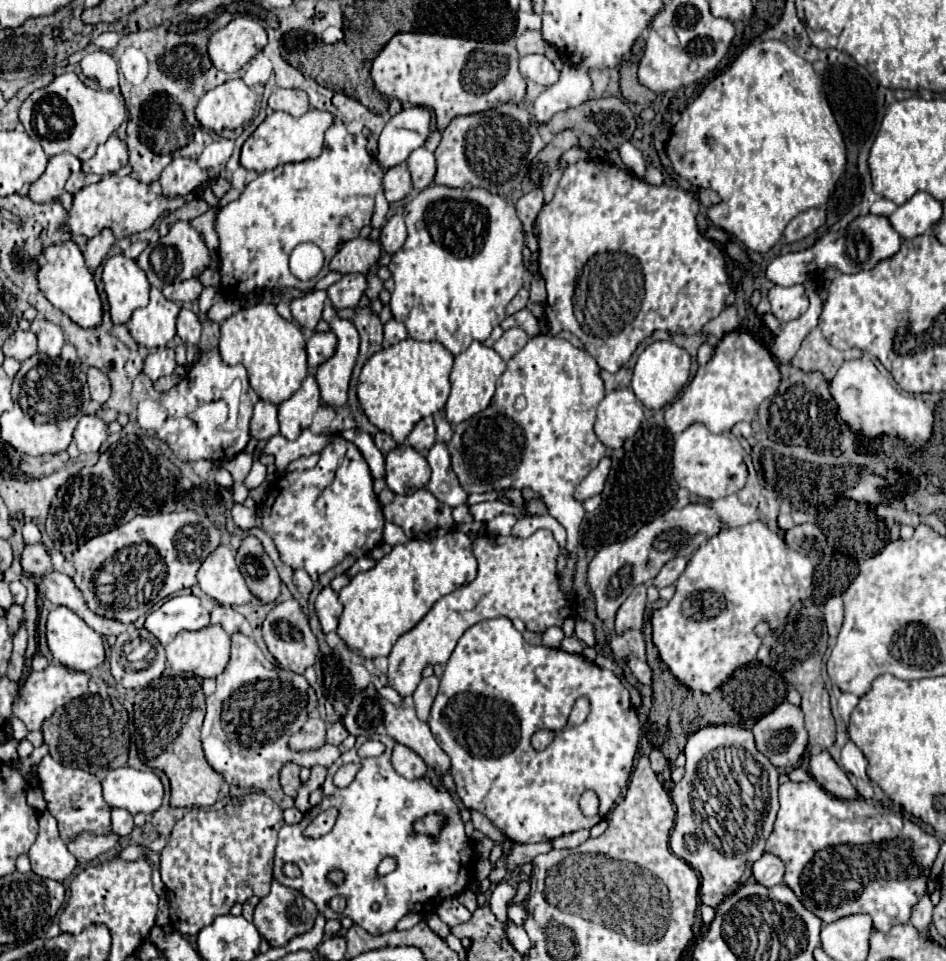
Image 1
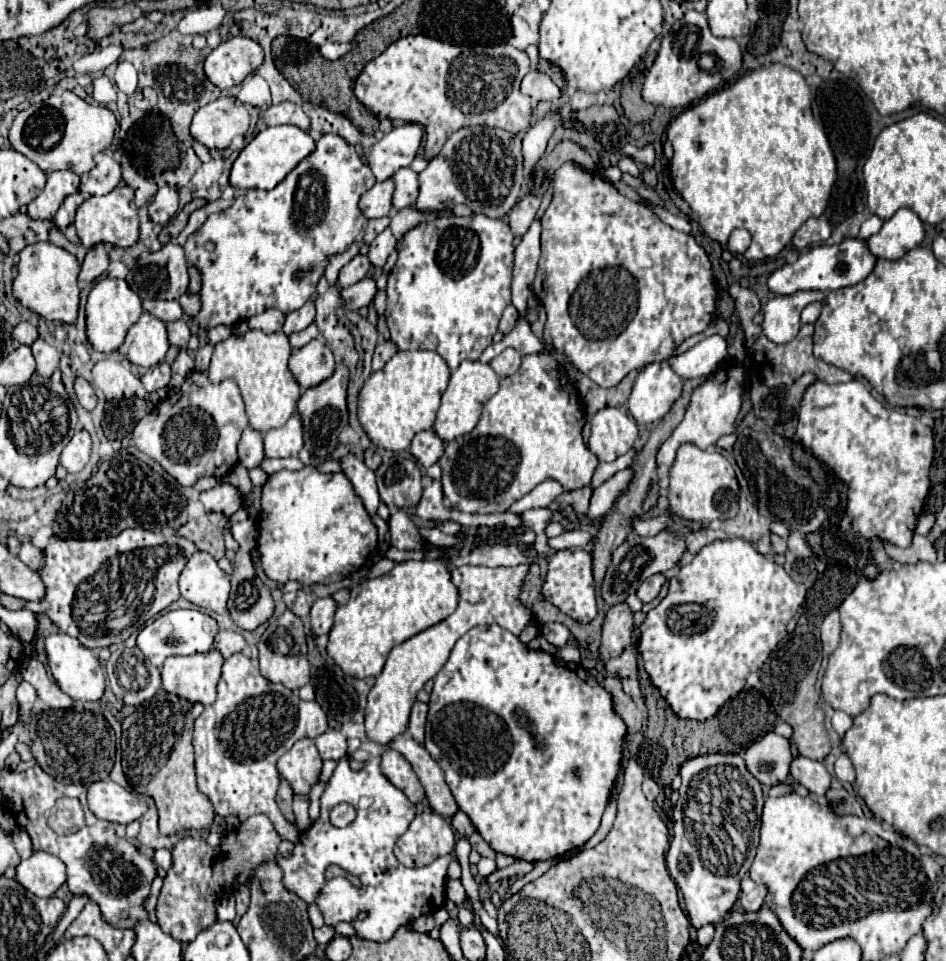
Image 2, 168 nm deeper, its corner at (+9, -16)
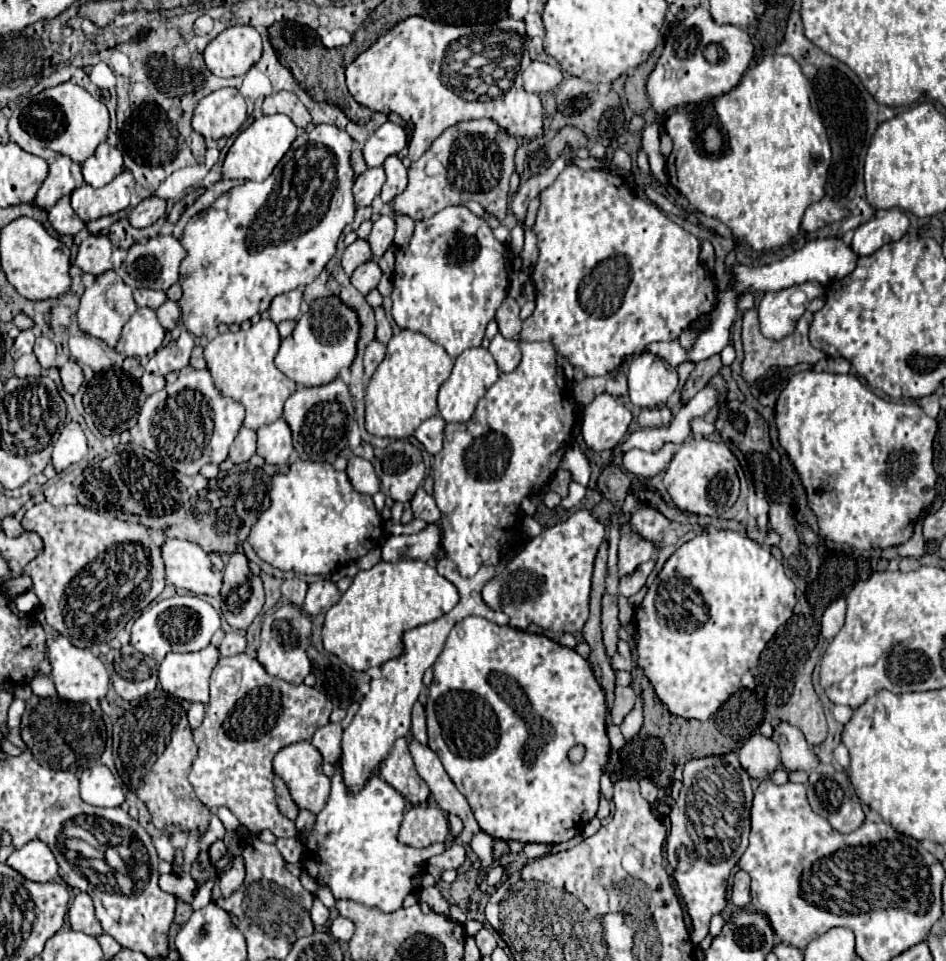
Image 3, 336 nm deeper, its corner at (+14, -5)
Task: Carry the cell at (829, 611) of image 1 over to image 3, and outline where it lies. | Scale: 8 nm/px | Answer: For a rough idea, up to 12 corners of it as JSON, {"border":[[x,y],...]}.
{"border":[[846,599],[832,601],[820,621],[824,639],[844,625]]}

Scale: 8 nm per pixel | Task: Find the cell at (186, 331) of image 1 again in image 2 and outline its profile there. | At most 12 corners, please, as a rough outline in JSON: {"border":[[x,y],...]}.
{"border":[[185,320],[167,324],[169,342],[185,348],[189,326]]}

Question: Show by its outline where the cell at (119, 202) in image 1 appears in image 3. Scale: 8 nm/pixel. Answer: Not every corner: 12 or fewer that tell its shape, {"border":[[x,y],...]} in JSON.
{"border":[[134,177],[100,189],[84,183],[72,209],[84,223],[128,209]]}

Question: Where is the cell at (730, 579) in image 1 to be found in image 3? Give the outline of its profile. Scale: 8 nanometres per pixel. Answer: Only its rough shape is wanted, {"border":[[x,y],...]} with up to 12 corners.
{"border":[[696,535],[636,609],[638,667],[706,721],[792,617],[782,561]]}

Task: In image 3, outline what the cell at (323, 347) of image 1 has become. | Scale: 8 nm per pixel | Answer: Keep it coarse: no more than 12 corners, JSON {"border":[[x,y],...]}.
{"border":[[316,299],[282,339],[276,367],[304,387],[356,357],[358,319]]}

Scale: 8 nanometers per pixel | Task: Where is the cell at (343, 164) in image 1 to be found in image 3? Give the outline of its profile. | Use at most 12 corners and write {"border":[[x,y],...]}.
{"border":[[302,131],[180,239],[196,335],[310,285],[354,221],[352,137]]}

